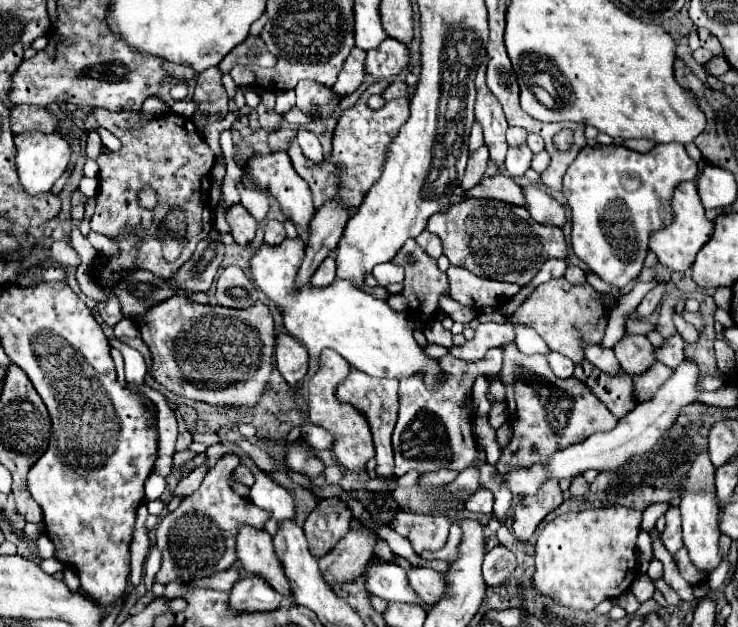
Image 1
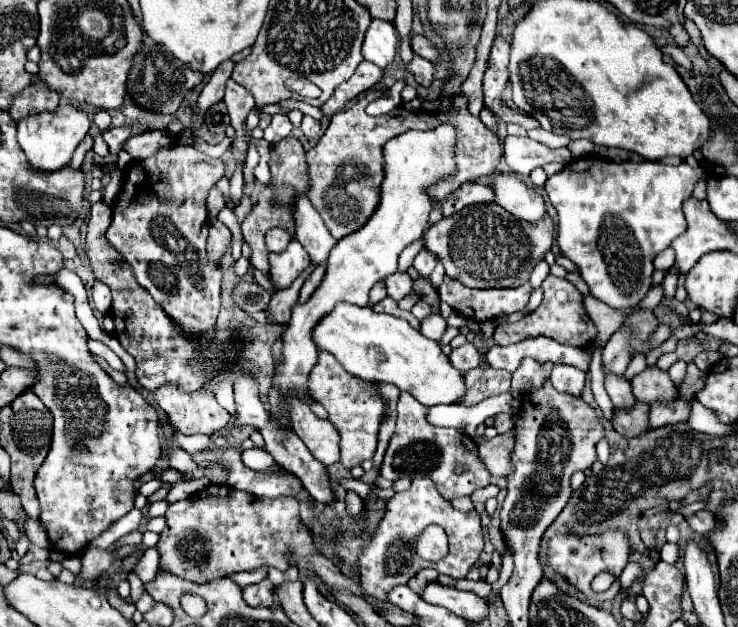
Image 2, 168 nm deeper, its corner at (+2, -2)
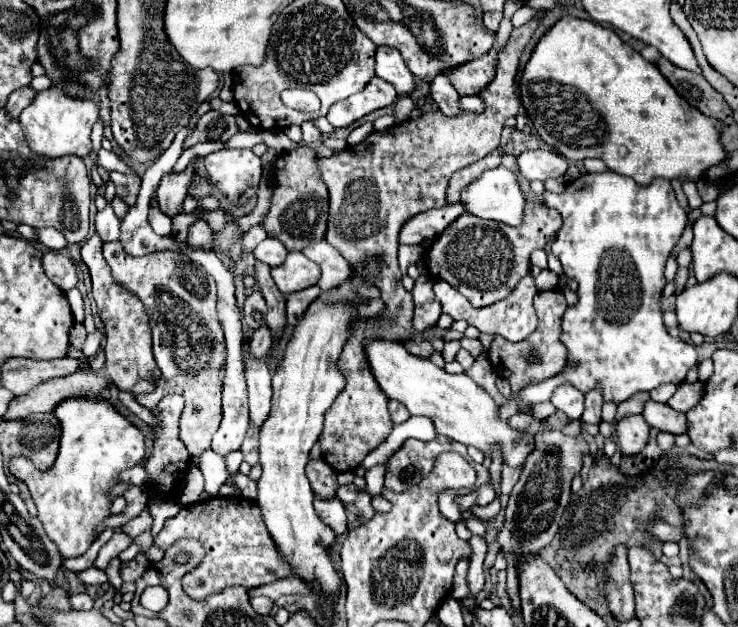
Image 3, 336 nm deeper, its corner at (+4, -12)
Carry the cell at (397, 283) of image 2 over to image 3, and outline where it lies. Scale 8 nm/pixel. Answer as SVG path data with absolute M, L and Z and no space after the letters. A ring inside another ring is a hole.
M402 245L398 247L398 263L402 274L407 273L407 269L411 264L416 263L423 255L421 245Z

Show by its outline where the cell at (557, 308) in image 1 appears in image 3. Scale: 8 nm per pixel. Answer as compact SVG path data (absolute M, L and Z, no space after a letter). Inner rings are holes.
M559 290L537 292L535 310L539 316L539 326L529 338L525 338L521 342L509 342L509 340L497 336L491 350L489 350L489 356L501 358L499 374L511 382L513 394L517 394L529 382L539 382L539 380L555 376L559 370L565 368L565 362L567 362L567 348L561 342L561 332L563 332L561 322L563 322L563 314L567 310L567 302L565 302L563 292L559 292Z

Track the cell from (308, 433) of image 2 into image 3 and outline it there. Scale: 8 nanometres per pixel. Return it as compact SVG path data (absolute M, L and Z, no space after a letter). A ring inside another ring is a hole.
M309 458L307 462L307 478L311 482L311 488L317 496L329 498L335 496L339 484L337 484L337 472L323 460L323 458Z

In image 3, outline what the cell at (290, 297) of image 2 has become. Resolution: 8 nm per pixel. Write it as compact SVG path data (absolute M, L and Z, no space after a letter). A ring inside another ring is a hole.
M267 326L257 328L253 332L253 336L251 336L251 352L253 352L253 356L263 358L271 350L271 346L273 346L273 332L271 332L271 328L267 328Z

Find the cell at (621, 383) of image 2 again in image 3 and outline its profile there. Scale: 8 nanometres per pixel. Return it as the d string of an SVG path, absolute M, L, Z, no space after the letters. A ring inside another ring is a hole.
M625 416L617 422L617 436L621 454L639 454L647 444L649 424L645 424L643 416Z

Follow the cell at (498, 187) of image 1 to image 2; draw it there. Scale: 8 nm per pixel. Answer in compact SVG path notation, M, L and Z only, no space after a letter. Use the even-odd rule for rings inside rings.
M463 184L459 190L455 190L453 194L447 196L447 200L441 204L435 202L435 208L439 208L443 212L443 216L451 216L457 210L471 206L471 204L487 204L493 202L493 190L491 186L481 186L481 184Z

